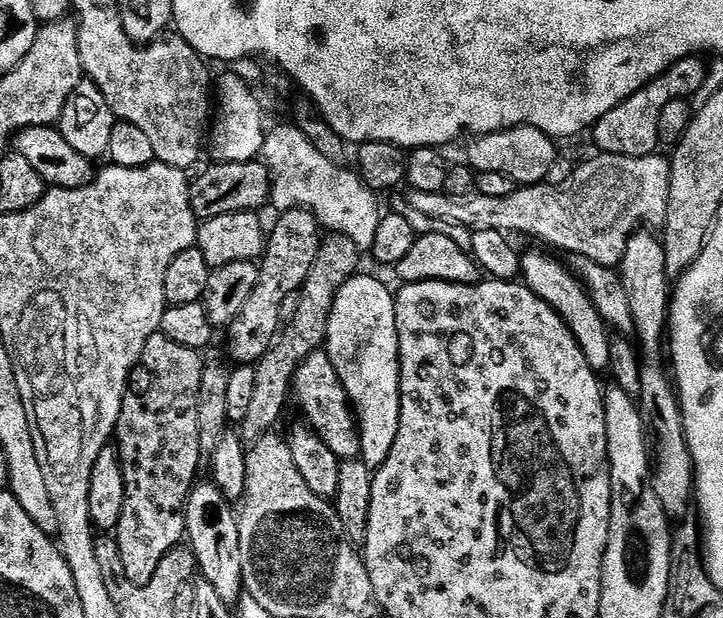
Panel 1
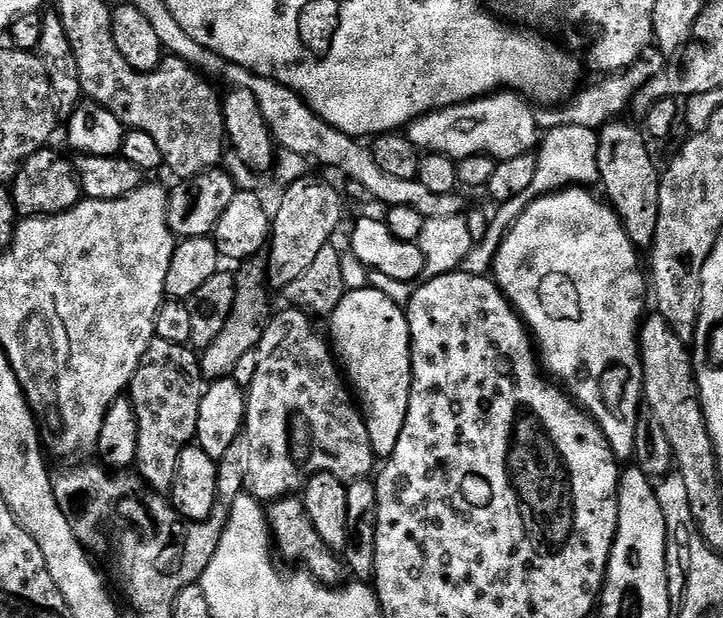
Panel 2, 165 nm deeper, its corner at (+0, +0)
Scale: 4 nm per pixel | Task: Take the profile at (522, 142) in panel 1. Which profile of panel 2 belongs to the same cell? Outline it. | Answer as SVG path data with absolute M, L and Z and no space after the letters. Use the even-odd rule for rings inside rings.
M511 90L493 92L476 100L467 100L464 104L428 112L407 125L406 134L421 153L446 154L454 161L471 156L490 156L497 162L532 152L542 137L542 131L535 122L533 105Z

